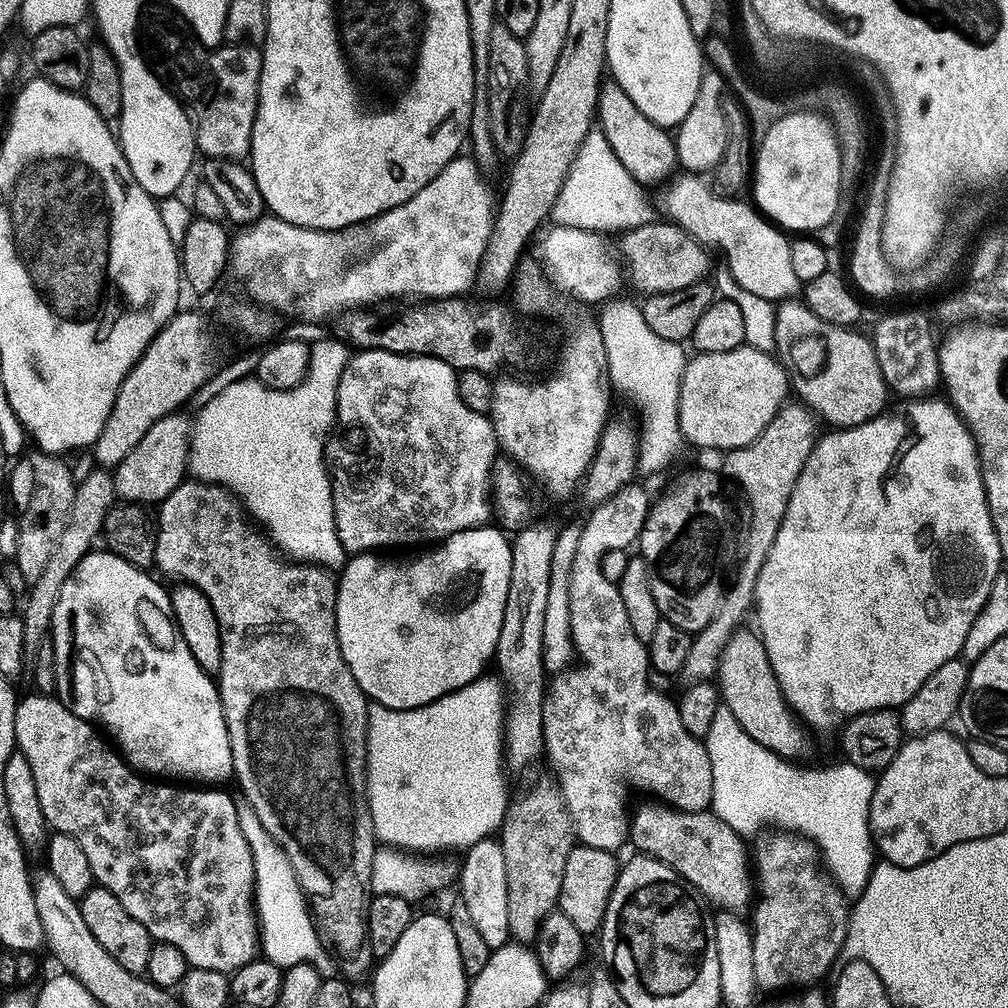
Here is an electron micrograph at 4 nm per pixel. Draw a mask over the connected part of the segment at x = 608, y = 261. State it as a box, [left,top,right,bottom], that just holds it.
[540,227,622,305]

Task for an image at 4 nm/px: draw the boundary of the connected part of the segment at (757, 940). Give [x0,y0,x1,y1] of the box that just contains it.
[750,830,850,994]

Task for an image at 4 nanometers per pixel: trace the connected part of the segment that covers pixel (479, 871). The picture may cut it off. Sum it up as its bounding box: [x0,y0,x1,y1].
[458,838,511,949]

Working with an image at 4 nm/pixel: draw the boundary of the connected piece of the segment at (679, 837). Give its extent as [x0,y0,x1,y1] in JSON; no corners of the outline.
[630,802,754,913]

